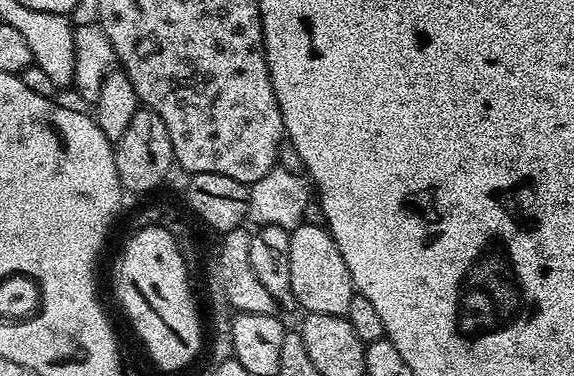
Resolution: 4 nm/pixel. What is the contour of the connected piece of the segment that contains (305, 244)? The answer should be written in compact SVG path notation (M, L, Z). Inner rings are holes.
M300 223L291 231L290 269L294 304L302 307L303 313L346 315L356 289L348 266L344 266L344 254L340 254L329 228Z

